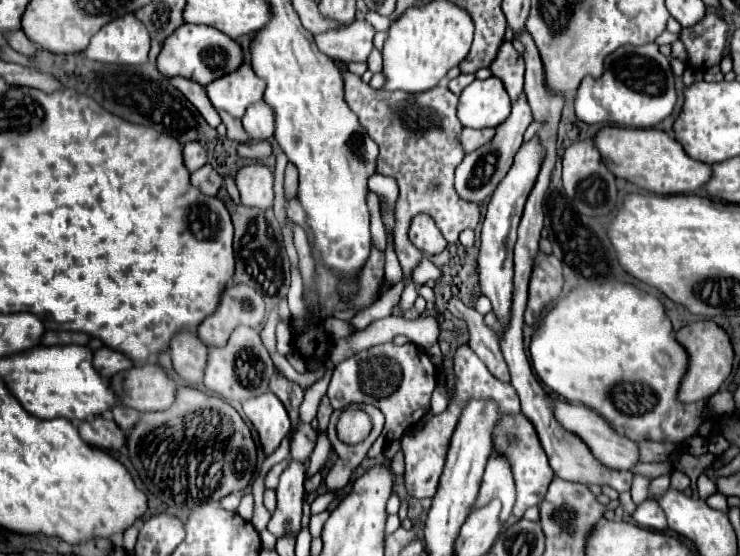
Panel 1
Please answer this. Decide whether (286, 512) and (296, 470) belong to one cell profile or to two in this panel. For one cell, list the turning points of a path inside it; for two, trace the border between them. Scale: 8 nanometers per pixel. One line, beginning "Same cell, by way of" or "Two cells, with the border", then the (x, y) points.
Same cell, by way of (283, 486)

